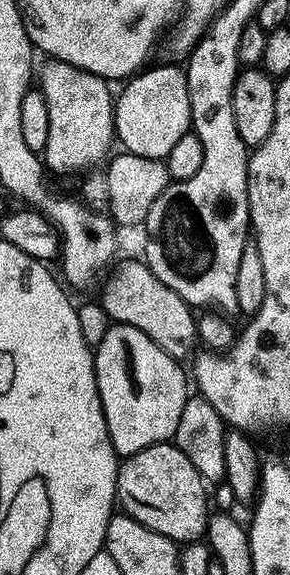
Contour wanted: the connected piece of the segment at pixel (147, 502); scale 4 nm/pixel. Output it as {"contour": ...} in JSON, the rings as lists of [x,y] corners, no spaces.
{"contour":[[[174,443],[147,446],[136,454],[124,456],[115,488],[122,512],[165,535],[170,541],[190,543],[206,534],[208,486],[197,467],[185,459],[185,451],[178,449]]]}

